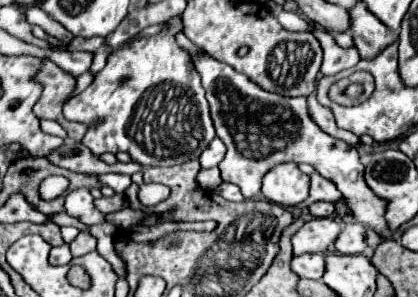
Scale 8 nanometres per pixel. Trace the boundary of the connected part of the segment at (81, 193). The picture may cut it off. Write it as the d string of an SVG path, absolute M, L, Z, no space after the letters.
M78 187L78 189L68 191L64 199L66 199L66 203L64 203L66 213L80 219L82 223L96 225L96 223L104 221L104 215L94 209L94 205L92 205L94 199L86 187Z

